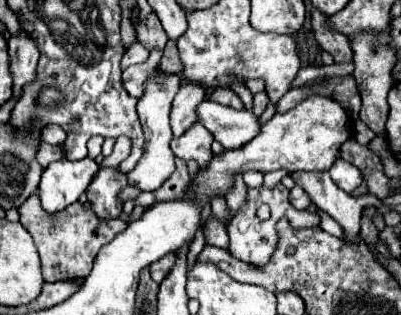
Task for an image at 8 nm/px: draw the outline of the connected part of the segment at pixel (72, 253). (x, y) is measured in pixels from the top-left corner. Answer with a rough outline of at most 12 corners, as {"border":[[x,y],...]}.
{"border":[[81,202],[47,216],[21,208],[47,282],[85,278],[101,246],[127,228]]}

